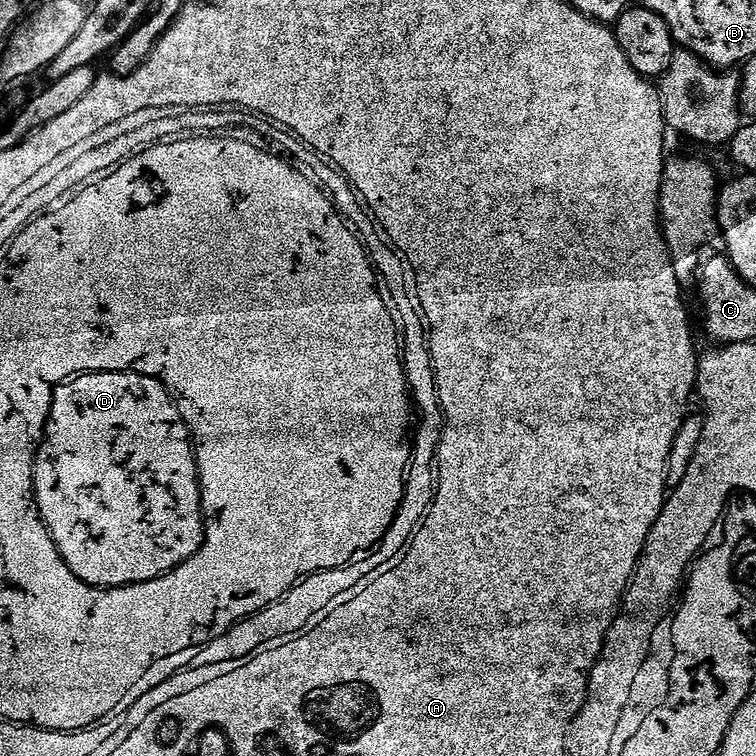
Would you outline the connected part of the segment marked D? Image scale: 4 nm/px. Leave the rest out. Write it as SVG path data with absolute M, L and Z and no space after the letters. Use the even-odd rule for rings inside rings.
M86 372L71 381L67 387L55 389L52 408L48 412L48 422L44 428L45 439L40 441L36 450L36 466L34 469L34 503L40 512L40 521L48 531L64 565L81 580L97 590L116 588L123 590L134 584L148 584L165 576L175 568L186 563L194 554L198 554L204 545L204 514L200 510L200 481L196 475L196 453L194 440L188 427L184 425L178 406L172 403L172 396L158 380L143 376L137 372ZM66 488L92 488L92 508L84 512L84 518L74 516L72 512L72 494ZM132 508L140 508L140 516L132 516ZM100 516L108 516L108 528L96 528L100 524Z

